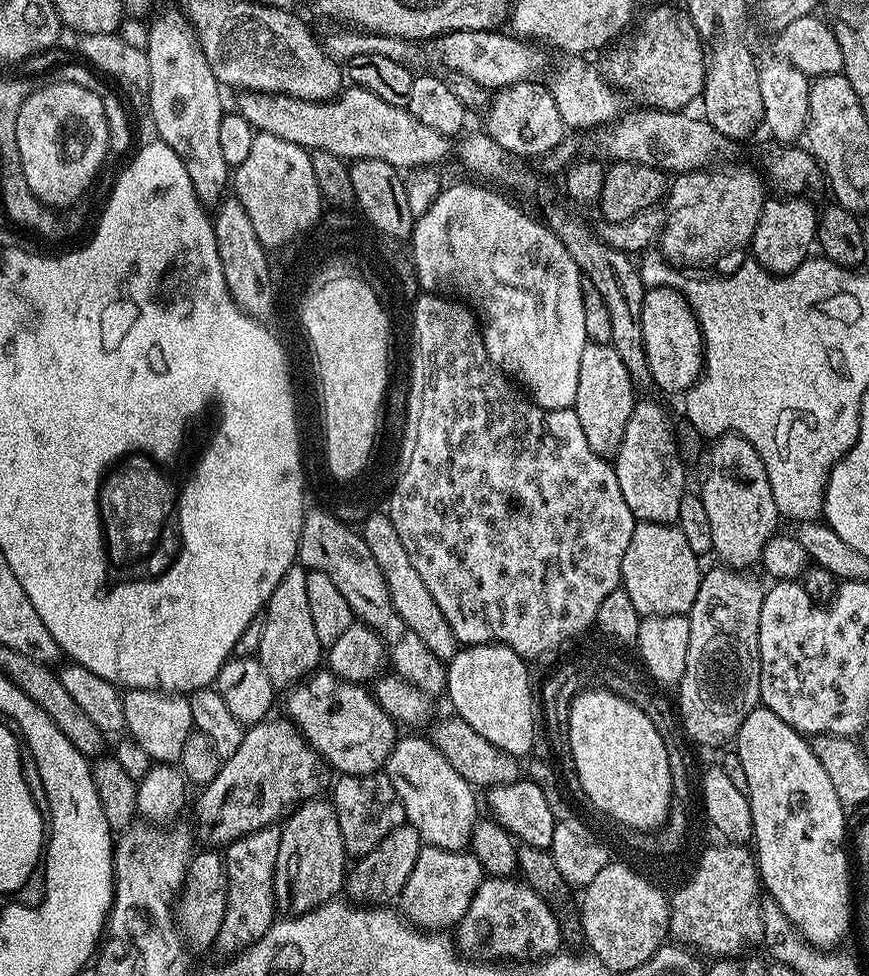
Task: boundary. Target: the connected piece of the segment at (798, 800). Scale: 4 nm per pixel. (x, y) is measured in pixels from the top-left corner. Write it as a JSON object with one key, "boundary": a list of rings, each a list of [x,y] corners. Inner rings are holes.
{"boundary":[[[755,708],[742,722],[734,741],[734,751],[736,757],[742,762],[742,771],[746,773],[746,782],[748,783],[747,798],[750,802],[752,811],[752,834],[754,837],[754,855],[756,857],[756,866],[760,869],[760,879],[762,888],[774,902],[782,908],[786,918],[803,934],[810,944],[815,944],[817,948],[832,950],[837,947],[836,944],[848,932],[848,927],[852,924],[852,896],[848,893],[848,856],[844,853],[844,813],[846,808],[840,803],[838,795],[834,792],[833,783],[830,782],[829,775],[822,768],[822,763],[813,752],[813,745],[796,729],[791,728],[778,714],[774,714],[769,708]]]}

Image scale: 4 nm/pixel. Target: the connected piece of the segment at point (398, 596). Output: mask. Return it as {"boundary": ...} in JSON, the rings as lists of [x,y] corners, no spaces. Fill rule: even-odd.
{"boundary":[[[372,510],[363,518],[362,535],[374,562],[378,564],[378,570],[382,572],[382,578],[385,579],[390,602],[398,618],[402,618],[402,622],[406,622],[406,626],[414,630],[414,634],[418,634],[422,642],[426,642],[426,650],[430,650],[430,654],[434,654],[439,660],[450,661],[456,657],[458,641],[442,618],[434,598],[430,598],[430,590],[426,590],[422,578],[418,578],[418,570],[410,566],[410,558],[406,558],[406,550],[402,550],[402,542],[398,538],[398,530],[394,530],[394,522],[390,522],[387,511],[378,511]]]}

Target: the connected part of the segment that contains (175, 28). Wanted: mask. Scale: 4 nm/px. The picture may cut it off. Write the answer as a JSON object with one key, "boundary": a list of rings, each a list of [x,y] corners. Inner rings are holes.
{"boundary":[[[179,7],[165,10],[161,16],[153,15],[148,24],[148,108],[152,111],[155,135],[164,141],[186,166],[194,194],[205,206],[219,205],[230,188],[230,169],[222,158],[218,129],[226,111],[220,101],[222,86],[214,78],[214,70],[206,62],[206,54],[196,41],[192,24]]]}

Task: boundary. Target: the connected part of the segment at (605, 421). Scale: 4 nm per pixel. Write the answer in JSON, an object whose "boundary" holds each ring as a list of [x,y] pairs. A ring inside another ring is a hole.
{"boundary":[[[589,342],[582,350],[574,407],[578,422],[582,422],[582,434],[586,434],[586,442],[590,442],[590,450],[594,450],[594,454],[615,457],[618,446],[622,446],[622,434],[626,434],[626,422],[630,422],[637,399],[637,389],[622,358],[618,358],[618,350],[614,350],[611,344]]]}

